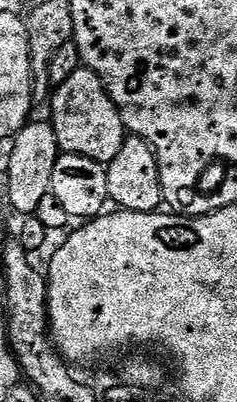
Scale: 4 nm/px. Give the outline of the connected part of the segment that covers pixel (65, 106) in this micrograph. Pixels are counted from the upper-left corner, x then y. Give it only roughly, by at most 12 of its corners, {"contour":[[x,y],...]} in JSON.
{"contour":[[79,67],[48,100],[59,152],[103,165],[128,132],[102,79]]}

